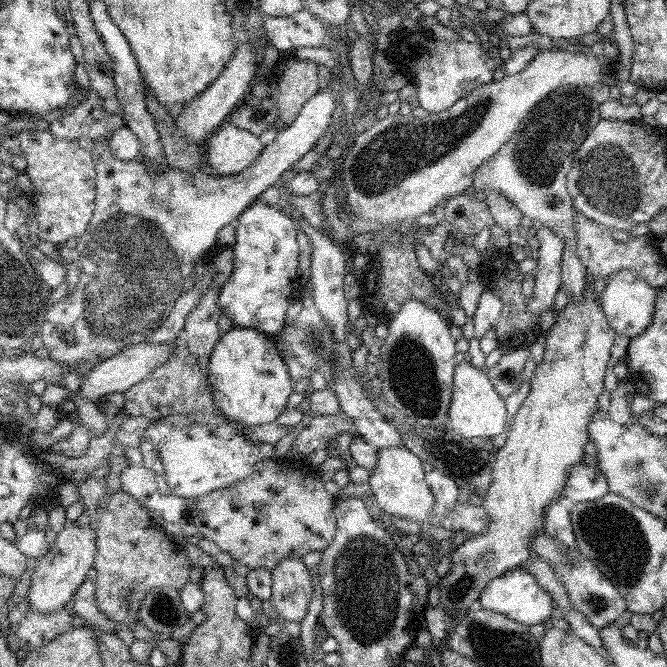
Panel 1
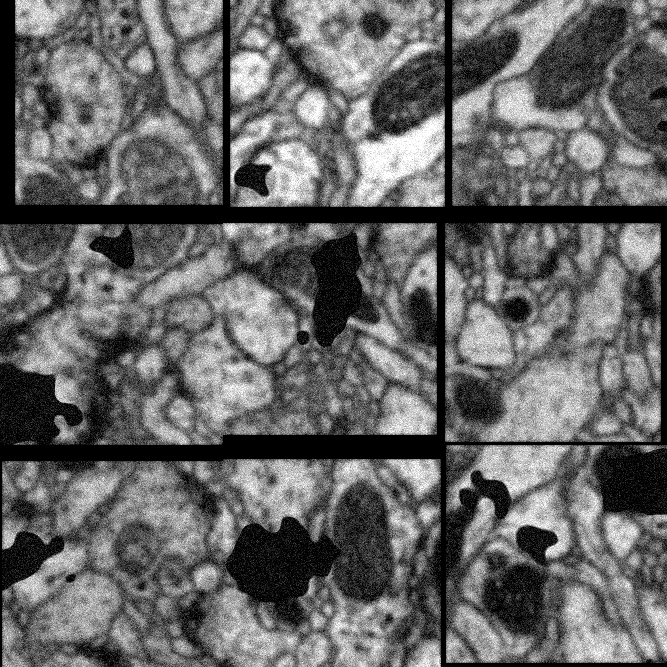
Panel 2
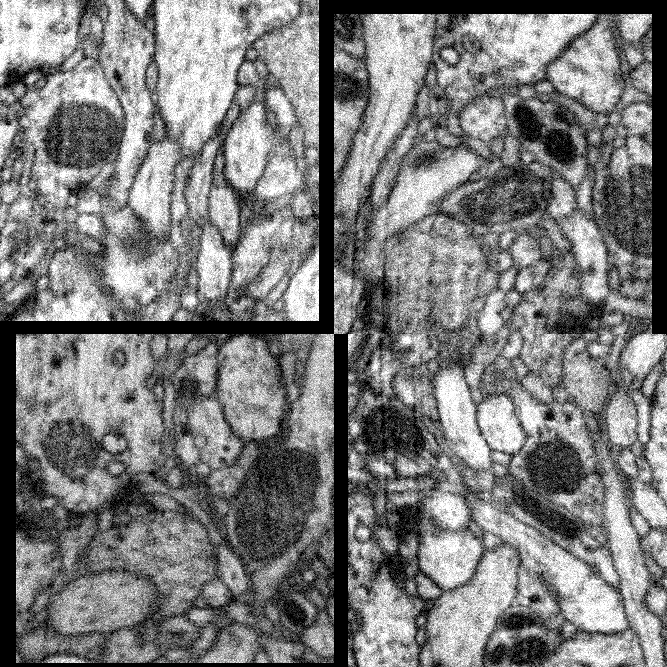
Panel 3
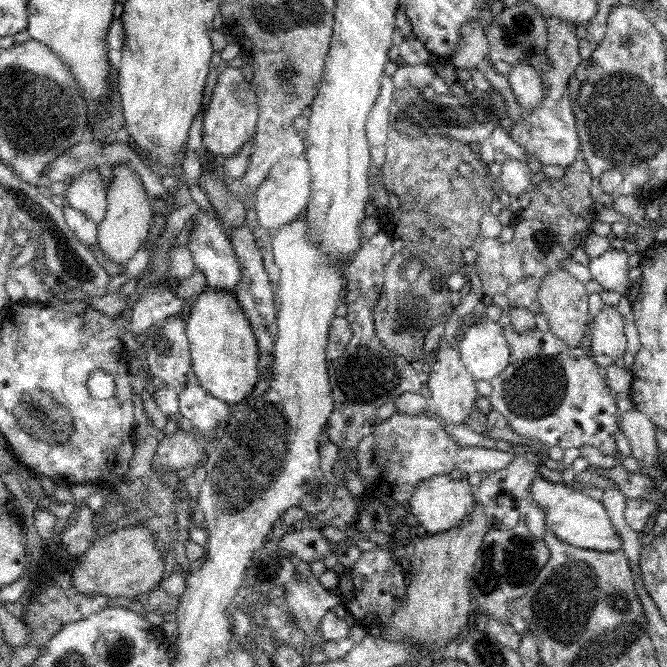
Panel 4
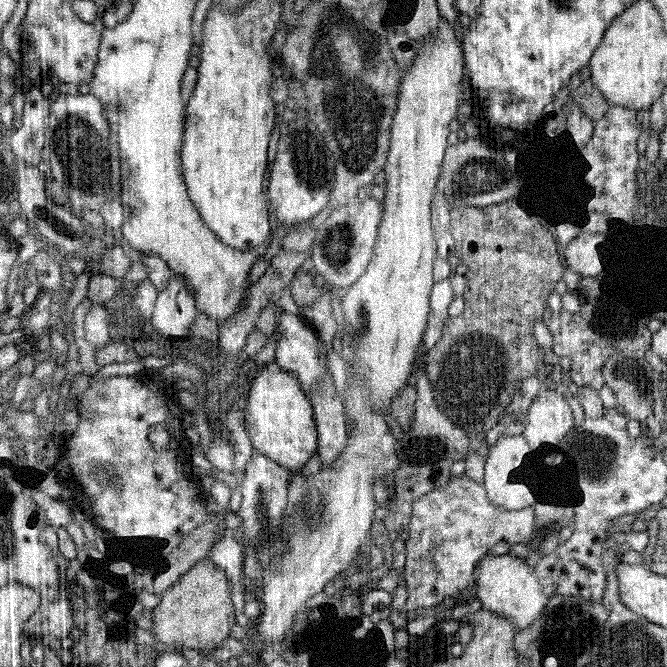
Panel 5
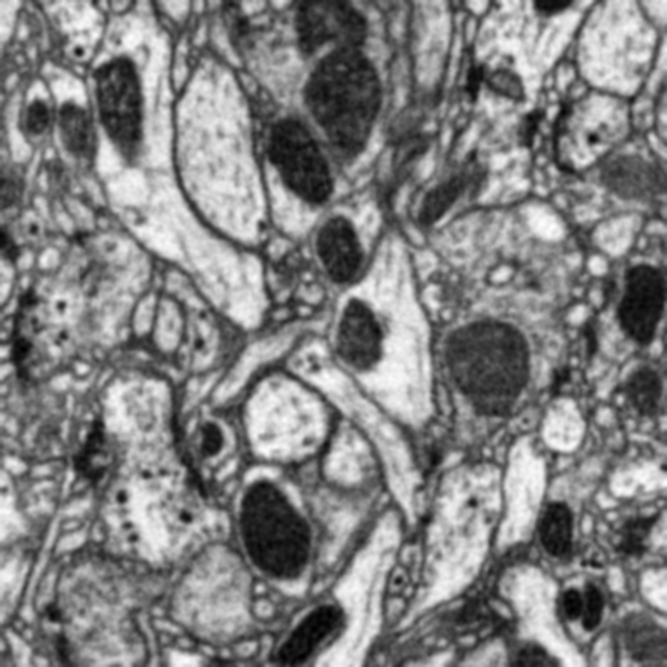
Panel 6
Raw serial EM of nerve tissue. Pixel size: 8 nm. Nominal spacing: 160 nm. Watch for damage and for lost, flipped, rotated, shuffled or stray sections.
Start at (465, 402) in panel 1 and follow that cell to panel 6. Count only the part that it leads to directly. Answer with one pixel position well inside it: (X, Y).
(562, 425)

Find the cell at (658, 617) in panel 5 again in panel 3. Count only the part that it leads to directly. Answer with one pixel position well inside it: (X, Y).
(587, 601)

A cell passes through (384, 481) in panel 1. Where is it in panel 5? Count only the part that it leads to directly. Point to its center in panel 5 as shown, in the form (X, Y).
(503, 584)

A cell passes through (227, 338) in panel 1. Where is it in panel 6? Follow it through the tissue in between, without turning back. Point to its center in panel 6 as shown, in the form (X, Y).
(286, 422)

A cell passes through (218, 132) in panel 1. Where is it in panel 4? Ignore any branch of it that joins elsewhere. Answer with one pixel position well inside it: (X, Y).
(229, 120)

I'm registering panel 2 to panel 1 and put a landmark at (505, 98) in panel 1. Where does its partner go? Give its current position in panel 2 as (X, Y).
(538, 15)

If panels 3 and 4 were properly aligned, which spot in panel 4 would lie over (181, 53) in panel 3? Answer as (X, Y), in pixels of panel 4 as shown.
(148, 24)

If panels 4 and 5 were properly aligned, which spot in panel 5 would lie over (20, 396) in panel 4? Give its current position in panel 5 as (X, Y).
(78, 448)

